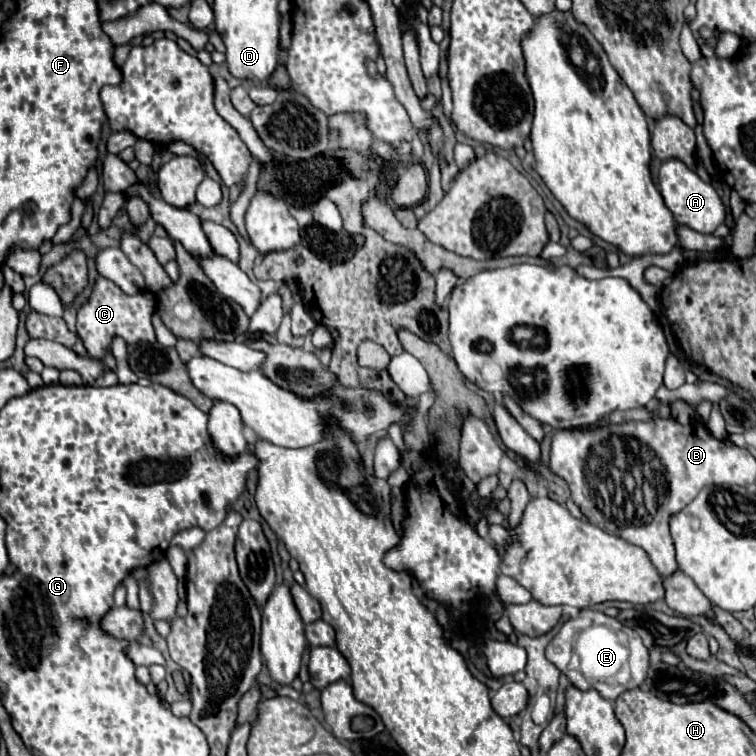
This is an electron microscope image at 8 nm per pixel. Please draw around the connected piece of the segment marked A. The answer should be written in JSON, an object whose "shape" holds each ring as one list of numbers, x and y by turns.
{"shape":[[677,158,661,162,657,186,665,200,665,206,673,212,673,216,679,224,689,226,701,234,711,234,719,224,725,222,725,206,723,206,721,198,717,196,715,188,711,184,703,182,691,168,685,166,685,162,681,162]]}

